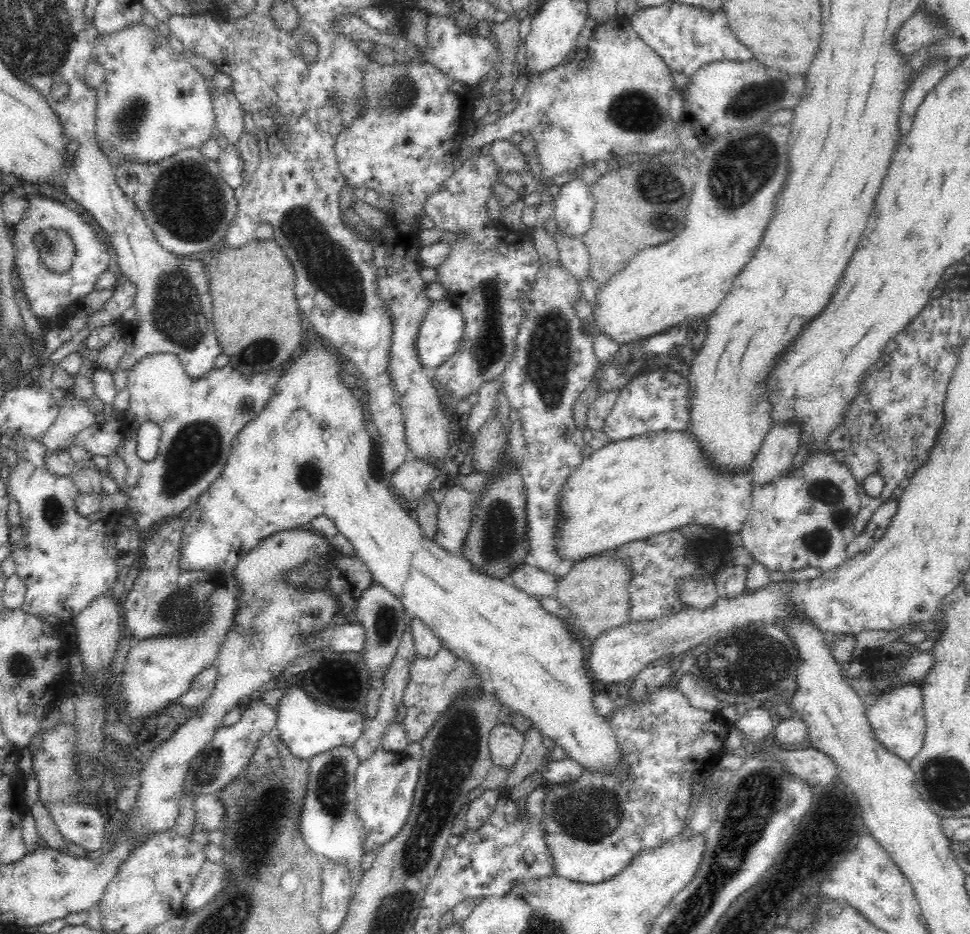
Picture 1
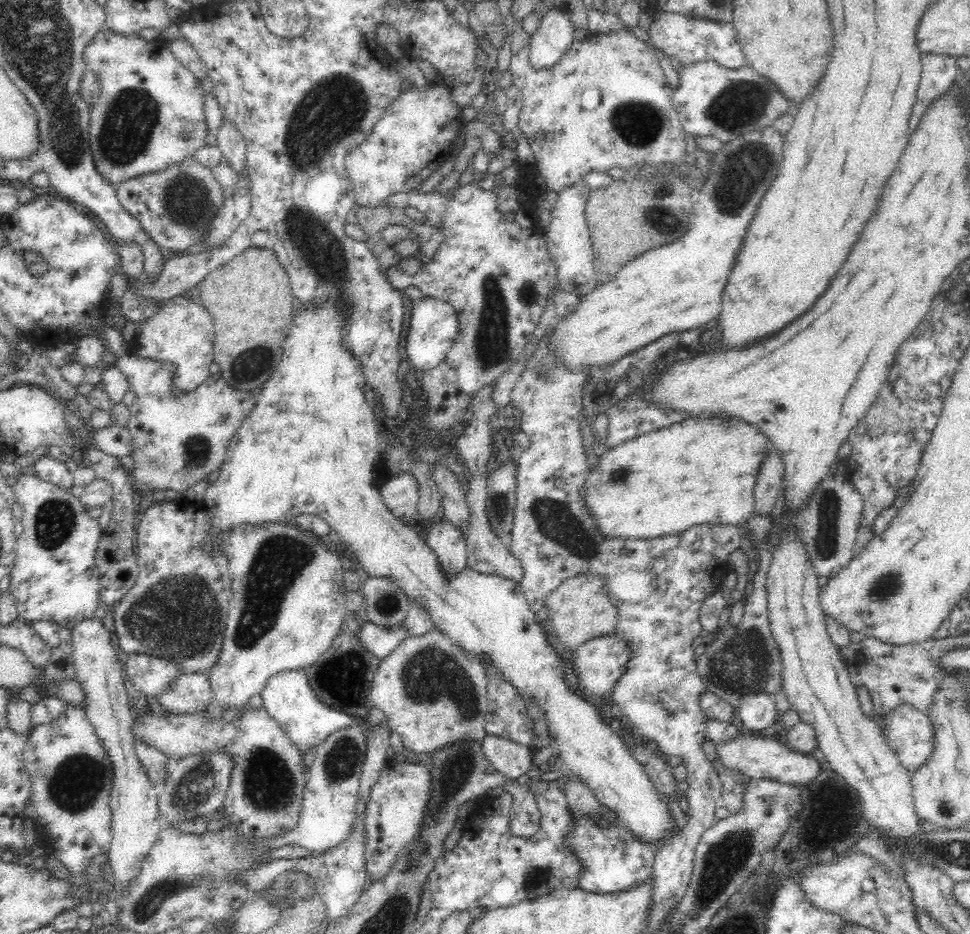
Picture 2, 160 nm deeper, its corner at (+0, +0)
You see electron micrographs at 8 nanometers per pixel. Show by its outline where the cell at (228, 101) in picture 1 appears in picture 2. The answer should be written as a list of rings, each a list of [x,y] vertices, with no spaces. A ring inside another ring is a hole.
[[[222,121],[219,131],[214,141],[223,152],[223,158],[232,165],[238,176],[248,177],[247,148],[245,147],[244,137],[240,136],[238,129],[230,124],[230,121]]]

